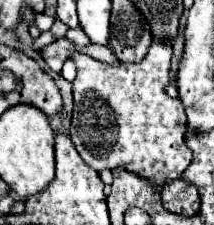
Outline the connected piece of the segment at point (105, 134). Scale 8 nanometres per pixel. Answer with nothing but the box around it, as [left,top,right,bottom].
[71,39,191,193]

